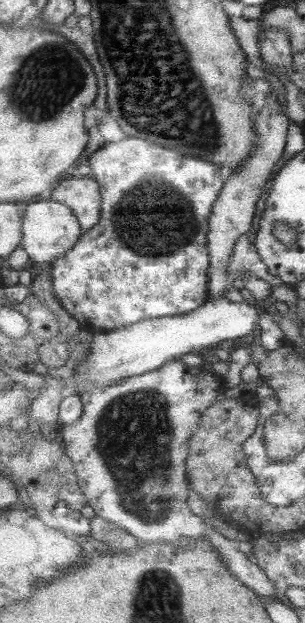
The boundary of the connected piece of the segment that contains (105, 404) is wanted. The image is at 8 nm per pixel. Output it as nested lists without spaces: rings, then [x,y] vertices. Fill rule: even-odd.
[[[174,360],[157,371],[145,375],[126,377],[110,387],[92,388],[82,393],[83,415],[72,425],[62,426],[62,444],[65,454],[72,458],[78,484],[88,495],[89,505],[96,516],[118,525],[132,536],[144,542],[166,542],[177,547],[188,547],[192,539],[208,539],[222,555],[230,571],[261,597],[276,598],[276,586],[264,569],[248,560],[246,553],[236,550],[228,540],[196,516],[188,508],[188,492],[191,489],[186,472],[188,438],[198,430],[198,424],[207,410],[220,396],[220,382],[212,370],[202,370],[200,365],[190,367]]]

